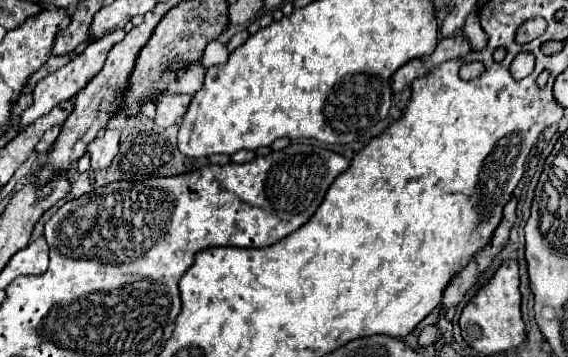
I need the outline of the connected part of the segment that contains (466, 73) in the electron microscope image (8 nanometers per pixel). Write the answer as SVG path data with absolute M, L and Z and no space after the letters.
M471 62L468 64L464 64L460 71L459 75L463 80L472 80L473 78L477 78L483 74L485 71L485 67L482 62Z

